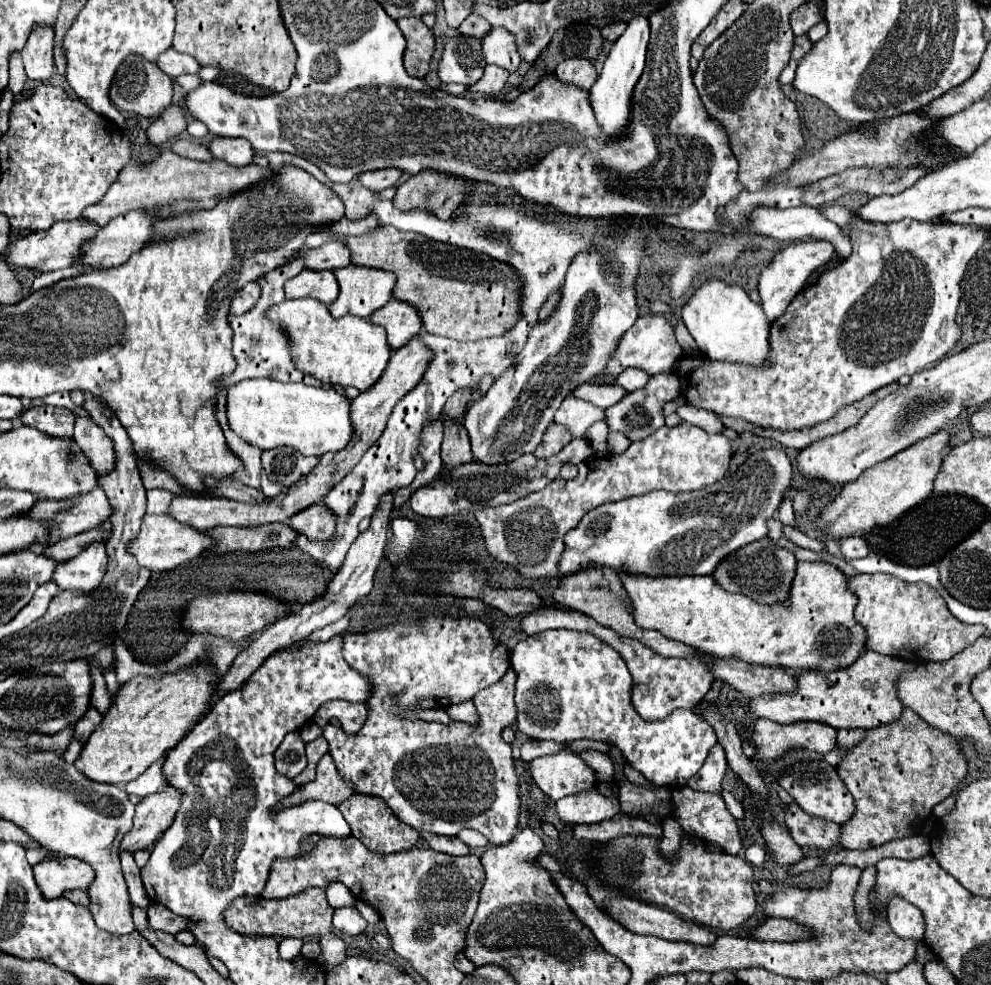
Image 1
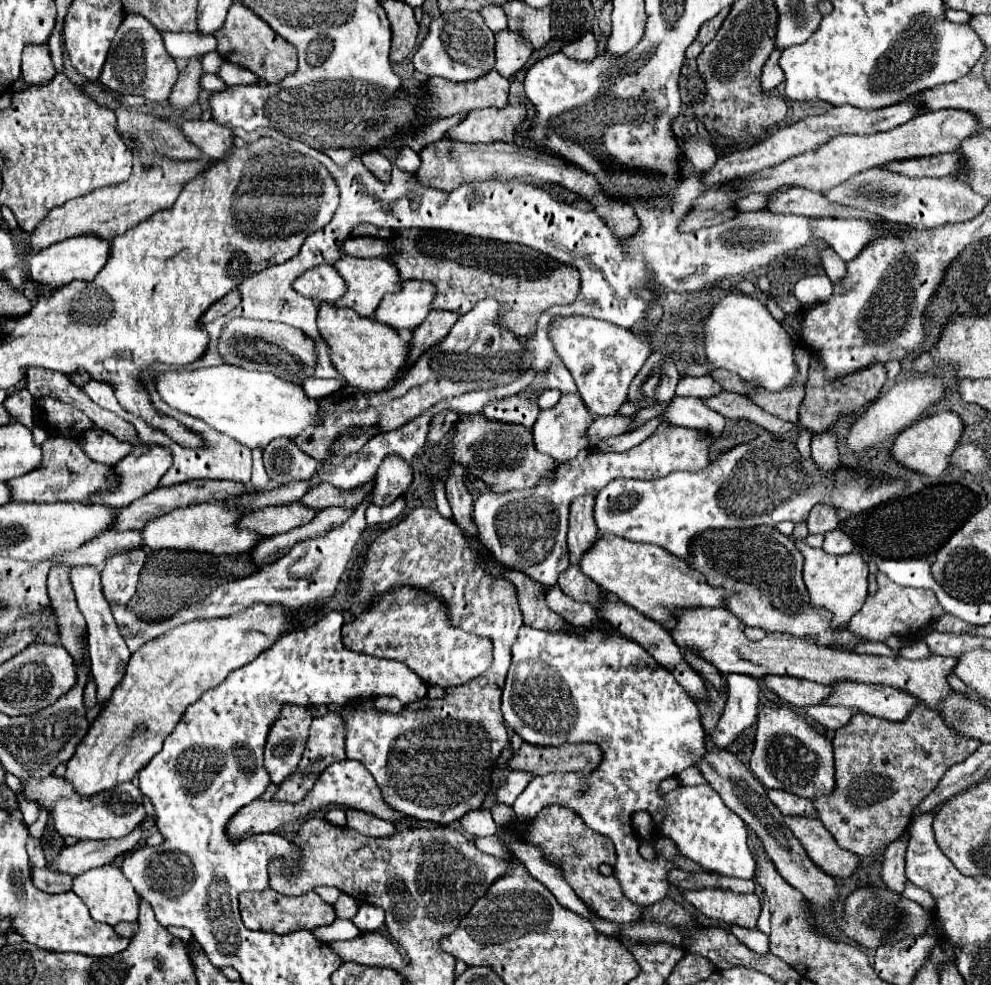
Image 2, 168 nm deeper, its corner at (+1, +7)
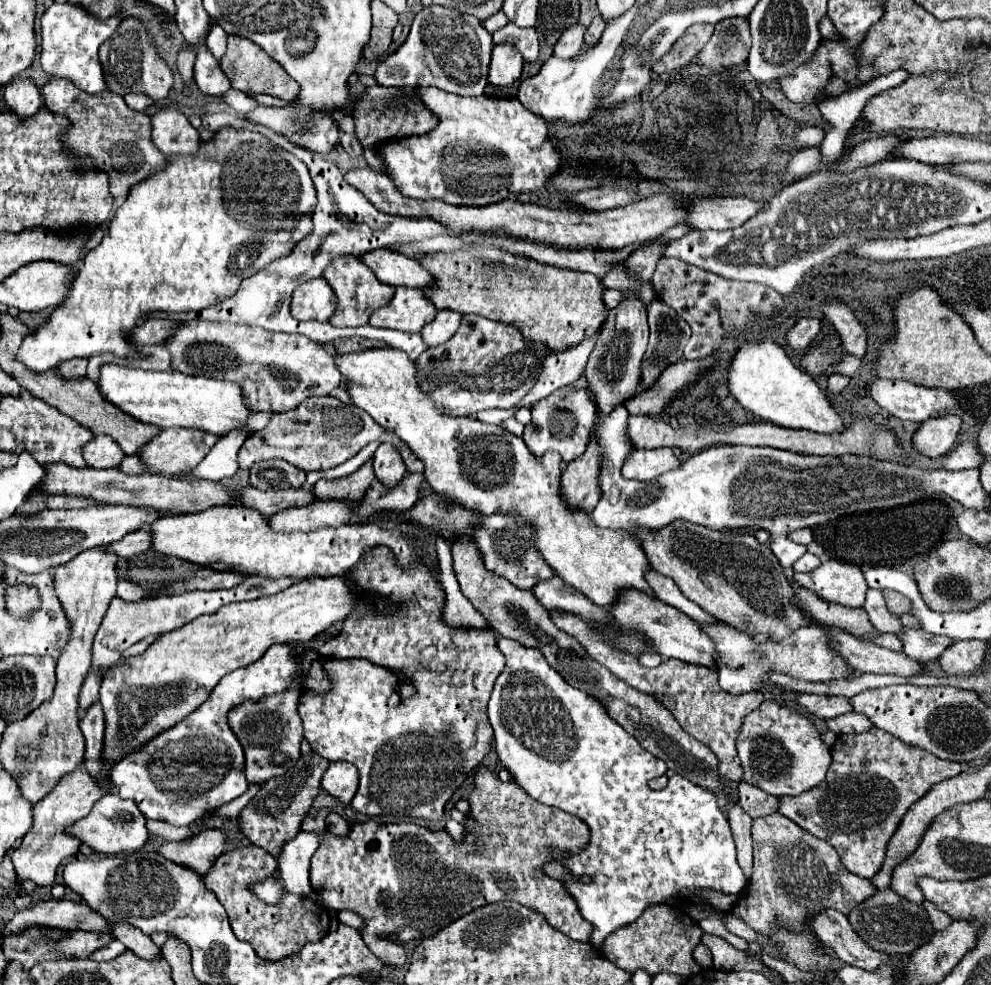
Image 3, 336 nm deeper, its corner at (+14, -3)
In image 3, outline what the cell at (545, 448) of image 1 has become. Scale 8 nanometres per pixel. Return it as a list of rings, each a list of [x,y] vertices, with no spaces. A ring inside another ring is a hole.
[[[562,387],[556,395],[542,399],[532,405],[532,421],[524,427],[524,443],[532,455],[542,457],[546,451],[560,453],[564,463],[580,457],[588,445],[588,427],[592,427],[592,419],[596,419],[596,403],[590,393],[582,387]]]

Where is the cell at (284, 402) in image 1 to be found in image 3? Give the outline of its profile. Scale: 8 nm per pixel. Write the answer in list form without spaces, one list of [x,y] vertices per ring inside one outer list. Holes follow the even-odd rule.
[[[104,365],[100,369],[98,385],[102,395],[114,405],[118,405],[122,411],[142,423],[150,423],[160,429],[186,427],[222,437],[234,429],[244,429],[248,417],[252,415],[252,409],[244,401],[244,391],[238,383],[216,381],[200,375],[184,375],[180,371],[162,373]]]

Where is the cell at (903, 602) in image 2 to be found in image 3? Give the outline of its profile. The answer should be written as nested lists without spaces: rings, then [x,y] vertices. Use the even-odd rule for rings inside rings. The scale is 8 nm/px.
[[[884,589],[882,595],[884,595],[884,599],[886,599],[888,611],[890,611],[894,617],[902,617],[904,613],[910,613],[910,611],[912,611],[912,603],[910,603],[904,595],[900,595],[900,593],[896,593],[896,591],[888,591],[888,589]]]

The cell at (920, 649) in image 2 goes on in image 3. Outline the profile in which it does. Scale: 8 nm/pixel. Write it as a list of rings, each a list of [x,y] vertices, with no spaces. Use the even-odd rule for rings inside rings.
[[[904,627],[900,639],[904,643],[904,653],[910,659],[918,661],[920,665],[928,665],[930,661],[938,659],[942,651],[954,643],[954,639],[932,635],[922,629],[908,629],[908,627]]]

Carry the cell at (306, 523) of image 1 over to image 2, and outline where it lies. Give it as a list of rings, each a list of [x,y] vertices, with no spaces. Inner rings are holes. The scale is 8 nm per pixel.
[[[369,481],[369,489],[353,489],[353,493],[337,489],[329,483],[317,483],[309,489],[309,493],[305,493],[301,503],[309,505],[313,509],[327,509],[333,505],[353,507],[353,505],[359,505],[363,499],[367,499],[371,489],[373,489],[373,481]]]

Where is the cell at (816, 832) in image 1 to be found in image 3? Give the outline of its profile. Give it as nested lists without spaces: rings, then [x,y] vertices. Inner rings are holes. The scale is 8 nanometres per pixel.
[[[740,783],[738,803],[752,819],[772,815],[780,807],[780,799],[776,799],[774,795],[768,795],[766,791],[760,791],[758,787],[752,787],[748,783]]]

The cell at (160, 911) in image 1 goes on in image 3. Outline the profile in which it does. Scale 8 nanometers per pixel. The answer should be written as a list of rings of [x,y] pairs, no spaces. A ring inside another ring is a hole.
[[[34,929],[24,931],[22,935],[10,935],[2,941],[2,951],[8,961],[18,961],[24,967],[32,967],[40,961],[54,961],[62,957],[80,957],[86,959],[92,951],[108,945],[112,941],[112,935],[108,933],[94,933],[94,931],[48,931],[48,929]]]

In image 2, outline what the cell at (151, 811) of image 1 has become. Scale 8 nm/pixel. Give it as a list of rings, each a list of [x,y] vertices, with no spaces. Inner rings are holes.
[[[147,817],[147,821],[135,829],[133,833],[121,837],[121,839],[107,839],[107,841],[79,841],[71,847],[65,847],[51,863],[53,869],[69,873],[73,877],[93,869],[109,865],[115,857],[129,853],[137,847],[137,843],[143,837],[143,831],[147,831],[153,825],[153,819]]]

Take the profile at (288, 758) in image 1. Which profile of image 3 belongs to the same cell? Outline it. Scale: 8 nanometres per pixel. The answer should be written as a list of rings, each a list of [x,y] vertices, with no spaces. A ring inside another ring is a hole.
[[[292,685],[292,691],[284,695],[270,695],[256,703],[242,703],[230,715],[230,727],[240,739],[246,753],[246,779],[250,785],[262,785],[272,777],[278,777],[296,765],[300,757],[300,739],[302,739],[302,721],[298,715],[300,687]]]

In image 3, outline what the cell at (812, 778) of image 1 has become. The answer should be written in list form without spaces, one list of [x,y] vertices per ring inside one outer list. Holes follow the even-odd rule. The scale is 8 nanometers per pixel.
[[[764,701],[760,709],[744,717],[736,747],[744,769],[742,781],[776,797],[792,797],[810,791],[824,781],[830,765],[830,749],[822,743],[810,719],[774,701]]]

